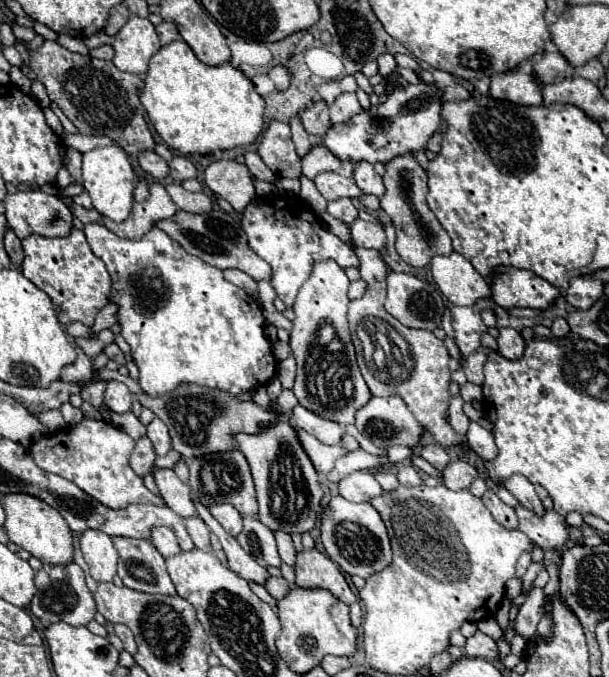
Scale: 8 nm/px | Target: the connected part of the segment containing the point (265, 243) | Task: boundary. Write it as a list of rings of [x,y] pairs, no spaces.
[[[276,196],[270,200],[260,200],[258,204],[248,204],[242,218],[242,230],[248,236],[250,248],[272,266],[274,278],[270,284],[288,308],[292,308],[300,286],[310,276],[312,264],[316,260],[334,258],[342,268],[360,264],[354,250],[326,230],[298,196]]]

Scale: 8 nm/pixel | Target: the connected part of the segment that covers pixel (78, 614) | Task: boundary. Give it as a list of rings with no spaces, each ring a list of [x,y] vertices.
[[[76,562],[66,566],[44,564],[36,572],[34,582],[36,582],[36,596],[32,598],[32,604],[30,604],[30,610],[34,616],[54,616],[52,618],[54,622],[64,620],[66,624],[72,624],[72,626],[86,626],[88,622],[94,620],[96,604],[90,590],[86,588],[84,572]]]

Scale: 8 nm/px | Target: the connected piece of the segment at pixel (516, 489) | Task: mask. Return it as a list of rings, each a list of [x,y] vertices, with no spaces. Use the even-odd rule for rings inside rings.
[[[514,474],[514,476],[510,476],[508,480],[504,480],[502,484],[504,484],[504,488],[506,488],[510,494],[514,494],[514,496],[518,498],[518,502],[520,502],[522,506],[534,510],[536,514],[542,514],[544,506],[542,506],[542,502],[540,502],[540,498],[538,498],[534,486],[532,486],[522,474]]]

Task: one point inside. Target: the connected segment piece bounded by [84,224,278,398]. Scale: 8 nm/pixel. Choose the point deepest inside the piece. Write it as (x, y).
(184, 323)

